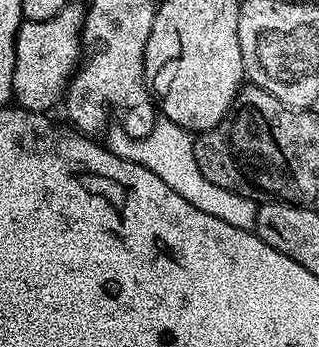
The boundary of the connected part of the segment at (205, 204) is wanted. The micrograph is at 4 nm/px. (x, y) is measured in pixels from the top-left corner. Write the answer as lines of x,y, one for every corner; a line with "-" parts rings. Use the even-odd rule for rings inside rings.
159,120
145,137
134,138
127,134
122,125
115,124
106,131
105,145
117,156
133,164
141,164
141,168
149,168
153,176
161,176
161,180
165,180
165,184
169,184
169,188
173,188
177,196
182,196
186,202
193,204
193,208
201,208
201,212
217,216
217,220
230,224
233,228
254,231
260,203
249,196
229,192
229,188
217,188
217,184
212,184
205,180
205,176
201,176
197,168
195,138
192,131
169,121

